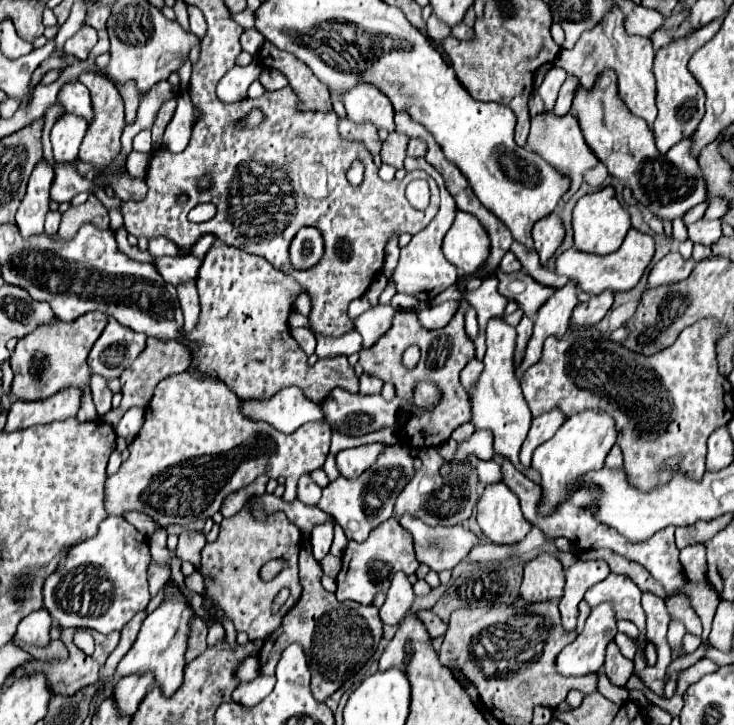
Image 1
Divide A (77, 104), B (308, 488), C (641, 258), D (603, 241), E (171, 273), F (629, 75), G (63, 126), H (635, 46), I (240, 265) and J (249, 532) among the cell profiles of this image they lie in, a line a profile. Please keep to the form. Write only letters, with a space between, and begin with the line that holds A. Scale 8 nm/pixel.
A
B
C
D
E
F H
G
I
J

